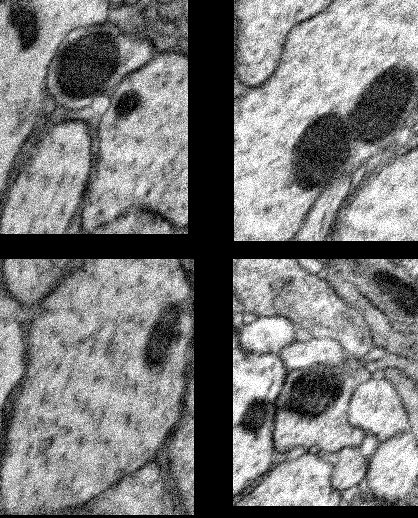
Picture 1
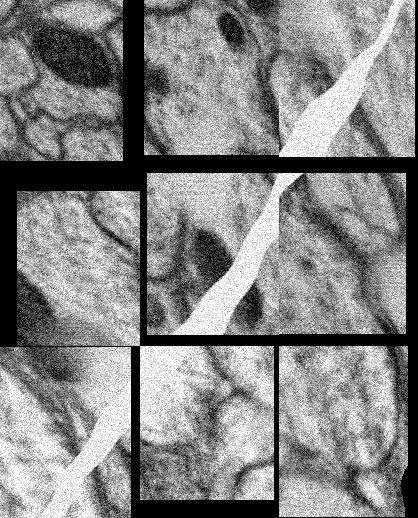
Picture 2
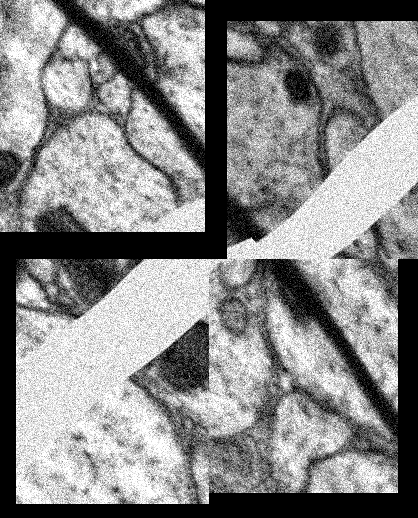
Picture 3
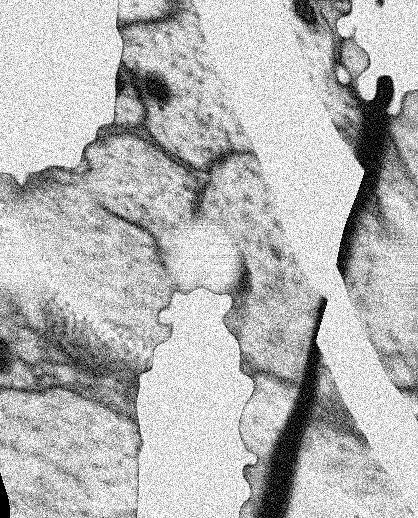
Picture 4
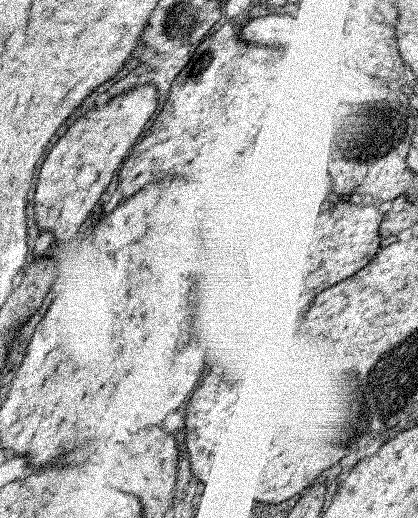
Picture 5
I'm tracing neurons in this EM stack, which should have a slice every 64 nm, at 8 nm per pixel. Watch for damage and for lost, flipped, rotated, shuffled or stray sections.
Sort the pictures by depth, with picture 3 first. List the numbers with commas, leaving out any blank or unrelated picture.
3, 5, 2, 4, 1

